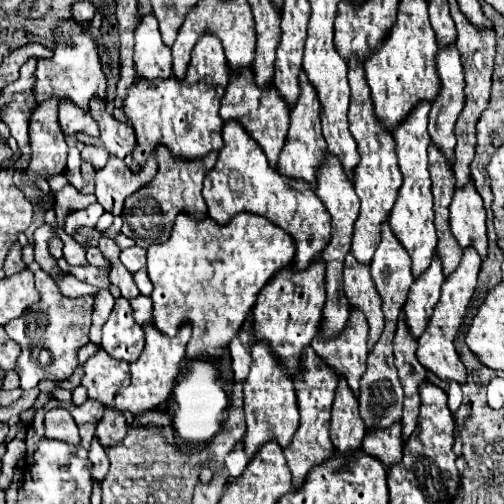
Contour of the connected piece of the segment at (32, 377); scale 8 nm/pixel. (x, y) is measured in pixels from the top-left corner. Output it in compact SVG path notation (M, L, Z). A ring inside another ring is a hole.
M38 270L36 274L36 288L40 292L40 302L32 304L24 316L18 320L12 320L4 326L6 334L20 344L22 354L16 362L16 372L20 376L20 388L30 390L38 386L40 380L66 380L76 368L78 368L78 350L90 342L88 330L92 324L92 310L94 300L90 296L82 298L66 298L58 284L48 276L44 270Z

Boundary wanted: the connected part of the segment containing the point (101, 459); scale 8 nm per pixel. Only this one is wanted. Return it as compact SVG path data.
M94 440L90 448L90 462L92 462L92 482L102 482L108 472L108 456L106 450L100 448L100 442Z

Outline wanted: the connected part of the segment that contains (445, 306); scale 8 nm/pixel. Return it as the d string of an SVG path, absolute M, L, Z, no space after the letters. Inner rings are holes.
M474 248L464 250L460 266L444 282L440 302L434 308L434 314L432 314L432 320L430 320L426 332L418 338L418 350L416 350L418 362L426 370L434 372L440 380L454 380L458 384L466 382L466 368L460 362L460 356L458 356L458 352L454 348L454 336L458 334L462 318L466 316L468 304L470 304L470 300L472 300L472 296L476 292L476 278L478 278L478 272L480 272L480 264L482 264L482 260L480 260L480 256L476 256Z

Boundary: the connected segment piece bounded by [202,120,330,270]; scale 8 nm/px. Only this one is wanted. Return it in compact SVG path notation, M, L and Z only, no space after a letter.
M226 122L222 136L224 148L216 166L206 174L202 190L202 196L208 204L208 216L218 224L228 224L240 212L268 218L294 240L296 256L292 268L306 270L330 242L330 216L324 204L320 204L320 198L314 196L316 192L310 188L310 184L282 178L278 170L270 168L262 148L244 132L240 122Z

